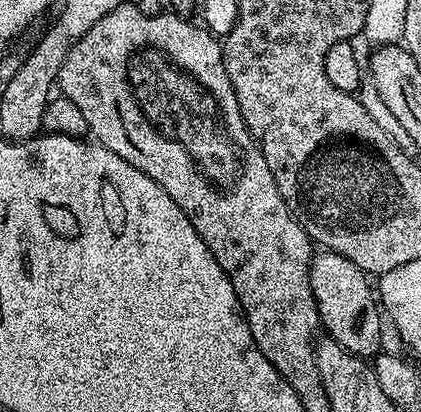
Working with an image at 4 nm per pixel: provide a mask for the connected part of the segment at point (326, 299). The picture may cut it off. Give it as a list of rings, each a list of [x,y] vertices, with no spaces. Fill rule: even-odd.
[[[323,249],[310,260],[310,283],[321,329],[326,330],[325,333],[336,340],[340,348],[348,348],[348,352],[361,358],[373,359],[383,349],[384,314],[380,309],[375,287],[367,274],[356,268],[352,260],[344,260],[344,256]]]

